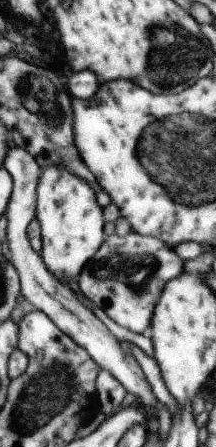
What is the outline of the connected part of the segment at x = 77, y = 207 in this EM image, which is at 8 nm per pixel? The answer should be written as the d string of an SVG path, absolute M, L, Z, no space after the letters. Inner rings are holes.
M50 165L40 170L36 199L36 219L41 224L42 251L40 257L60 283L76 279L93 259L104 241L104 209L96 203L94 189L68 169Z

